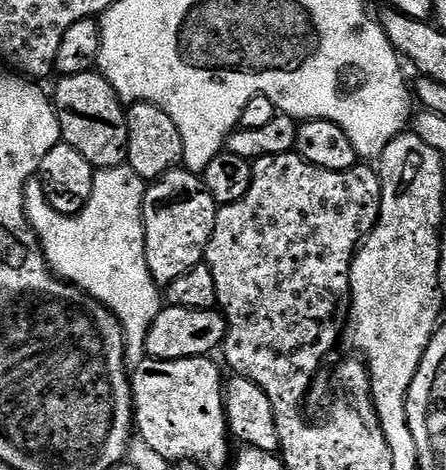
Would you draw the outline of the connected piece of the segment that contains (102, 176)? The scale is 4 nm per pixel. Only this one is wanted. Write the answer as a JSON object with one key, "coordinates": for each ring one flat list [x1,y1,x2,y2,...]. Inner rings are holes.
{"coordinates":[[123,163,117,165,115,169,99,169,94,174,94,186,92,187,91,197,88,198,83,209,72,217,72,221,69,216,57,215,50,215,50,218,42,217,39,221,36,221,38,242,42,245,47,263,50,264,51,273,53,273,55,277,60,277,62,280,70,282,70,284,77,287,77,289,82,289,89,297,95,297,95,299,101,303,105,309,110,310,110,312,114,314,115,319,122,324,122,334,124,335,124,343,126,344,126,364,130,367,147,360,146,340,148,339,148,327,152,327,156,315,164,307,163,290,152,279,152,271,148,271,148,259,146,258,144,223,142,222,142,204,144,203,146,187,147,182,143,181,140,175,136,175,136,171,132,171,129,164],[70,223,74,223,74,229,66,229]]}

